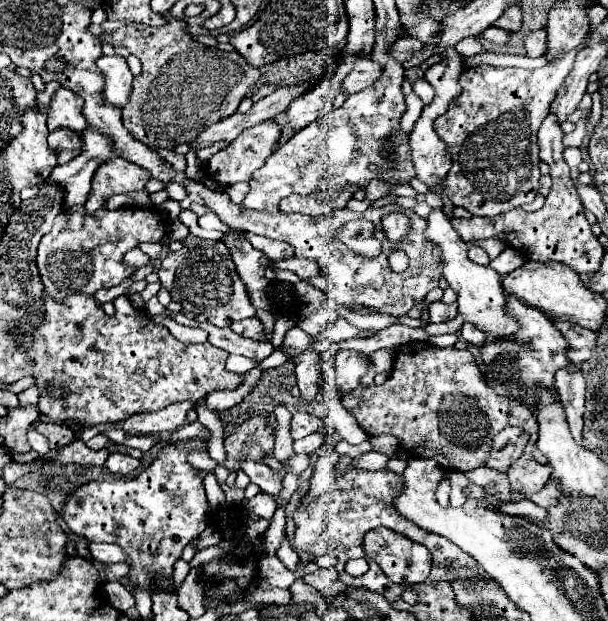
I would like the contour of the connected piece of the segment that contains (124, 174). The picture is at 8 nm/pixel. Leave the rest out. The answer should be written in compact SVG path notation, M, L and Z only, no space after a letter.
M111 157L111 161L103 163L95 171L95 181L91 183L91 197L87 197L85 209L93 213L97 209L103 209L105 197L109 195L141 191L149 181L147 177L147 171L139 169L137 165L119 157Z

